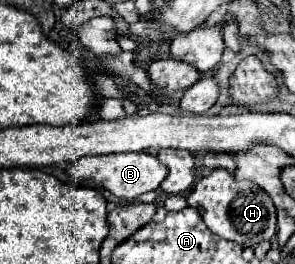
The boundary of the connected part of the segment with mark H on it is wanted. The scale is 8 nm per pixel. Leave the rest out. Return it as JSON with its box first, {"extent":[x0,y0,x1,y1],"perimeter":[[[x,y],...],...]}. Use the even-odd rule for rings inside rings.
{"extent":[186,169,276,247],"perimeter":[[[214,169],[202,177],[194,189],[188,193],[186,201],[190,207],[196,207],[210,231],[222,239],[240,243],[242,247],[256,247],[260,241],[270,241],[276,235],[276,209],[272,199],[252,185],[238,183],[226,169]]]}

